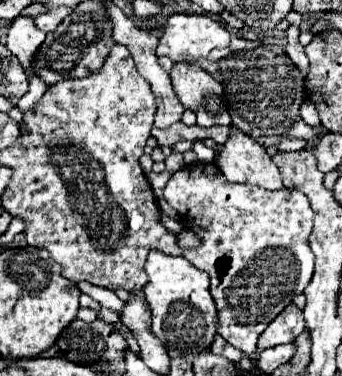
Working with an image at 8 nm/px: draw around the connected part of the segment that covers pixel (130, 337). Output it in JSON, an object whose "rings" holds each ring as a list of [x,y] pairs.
{"rings":[[[121,322],[114,324],[113,327],[118,329],[122,333],[122,336],[126,339],[128,343],[128,347],[133,352],[140,354],[140,349],[133,333]]]}

